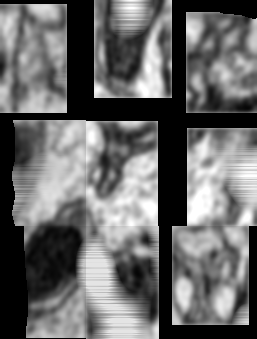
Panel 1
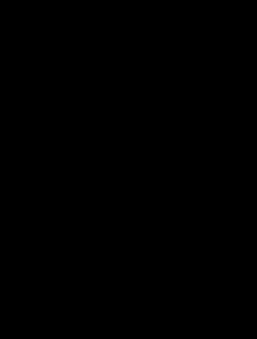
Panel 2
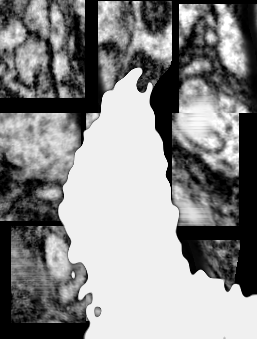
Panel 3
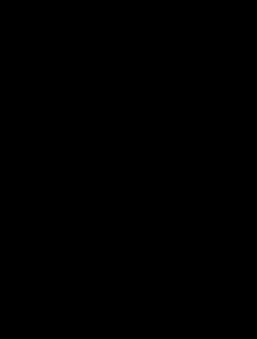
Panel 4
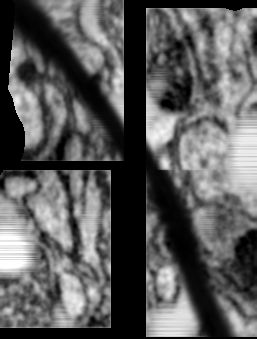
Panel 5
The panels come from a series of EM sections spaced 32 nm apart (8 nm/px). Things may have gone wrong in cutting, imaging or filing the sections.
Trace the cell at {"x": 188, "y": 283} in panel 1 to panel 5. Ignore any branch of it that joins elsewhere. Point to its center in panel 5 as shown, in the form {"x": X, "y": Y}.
{"x": 167, "y": 272}

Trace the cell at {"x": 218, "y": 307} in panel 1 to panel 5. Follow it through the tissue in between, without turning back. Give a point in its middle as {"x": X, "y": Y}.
{"x": 71, "y": 289}

